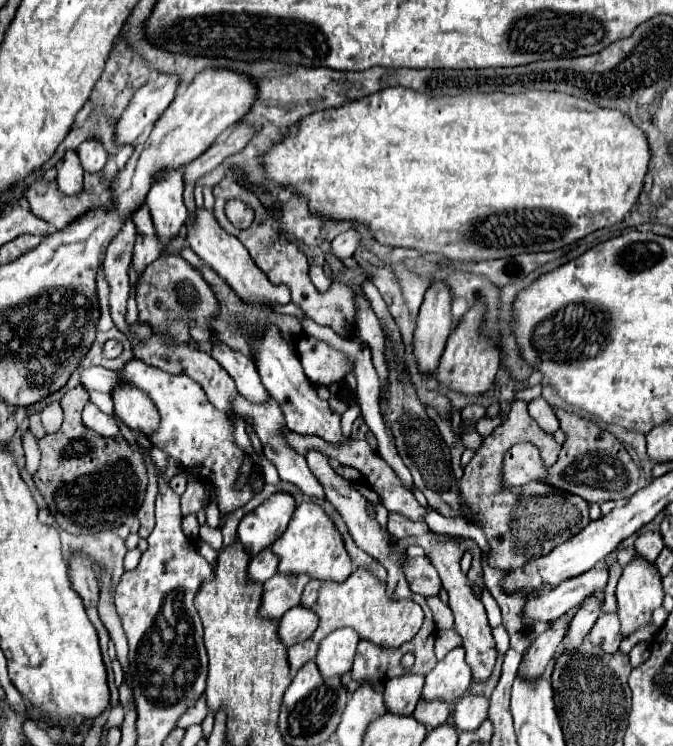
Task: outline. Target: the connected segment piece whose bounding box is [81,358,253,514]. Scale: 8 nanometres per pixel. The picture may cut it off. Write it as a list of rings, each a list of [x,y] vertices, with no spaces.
[[[133,358],[121,372],[91,366],[81,372],[81,384],[91,390],[99,390],[105,394],[111,394],[111,386],[119,382],[131,382],[135,386],[141,386],[153,400],[160,414],[159,428],[149,437],[151,444],[167,450],[171,458],[177,458],[183,468],[199,466],[199,478],[203,482],[209,482],[215,488],[217,494],[217,508],[221,514],[235,512],[237,508],[245,506],[253,498],[251,490],[251,474],[245,482],[245,486],[237,488],[237,478],[245,460],[245,452],[237,446],[233,436],[233,420],[217,410],[209,400],[205,390],[187,376],[175,376],[169,372],[163,372],[155,366],[145,364],[143,360]]]

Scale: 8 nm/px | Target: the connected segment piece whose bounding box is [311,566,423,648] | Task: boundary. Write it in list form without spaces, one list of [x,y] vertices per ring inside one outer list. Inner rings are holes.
[[[355,568],[351,576],[337,584],[337,582],[323,582],[319,590],[319,600],[315,604],[315,614],[319,616],[319,628],[311,636],[313,642],[321,642],[327,634],[337,628],[351,626],[359,634],[377,646],[399,648],[401,644],[409,642],[423,624],[423,610],[413,600],[391,600],[385,594],[385,584],[377,580],[369,570]]]

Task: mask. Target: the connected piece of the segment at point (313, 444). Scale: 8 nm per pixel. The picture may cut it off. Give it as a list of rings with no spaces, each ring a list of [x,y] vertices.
[[[287,427],[283,429],[283,434],[288,444],[292,448],[295,448],[299,454],[305,454],[309,448],[317,448],[317,450],[321,450],[327,458],[337,458],[341,464],[347,464],[347,466],[357,468],[357,470],[363,474],[365,482],[379,494],[381,504],[383,504],[389,512],[399,512],[399,514],[405,514],[407,518],[423,520],[423,516],[425,516],[427,510],[413,498],[411,490],[407,490],[407,486],[405,486],[405,484],[401,482],[401,478],[393,472],[393,468],[391,468],[375,450],[371,450],[365,440],[349,440],[349,442],[343,444],[343,446],[331,446],[331,444],[327,444],[327,442],[323,442],[321,438],[315,438],[315,436],[299,436],[299,434],[291,432]]]

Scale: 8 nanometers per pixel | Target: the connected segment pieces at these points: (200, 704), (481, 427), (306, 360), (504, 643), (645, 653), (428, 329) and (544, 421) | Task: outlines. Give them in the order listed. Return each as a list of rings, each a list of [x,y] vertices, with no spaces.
[[[201,694],[201,696],[197,698],[197,702],[195,702],[193,706],[189,706],[187,712],[177,720],[177,726],[179,726],[179,728],[189,728],[189,726],[193,726],[193,724],[201,724],[207,714],[209,714],[209,708],[207,708],[207,704],[205,704],[205,696]]]
[[[499,414],[499,416],[495,416],[495,418],[483,416],[483,418],[479,418],[479,420],[475,422],[475,430],[479,432],[481,438],[487,438],[487,436],[489,436],[501,422],[503,422],[503,414]]]
[[[301,334],[295,342],[295,348],[307,378],[315,386],[329,386],[333,382],[341,382],[349,372],[353,372],[353,362],[341,350],[331,348],[323,340]]]
[[[495,626],[493,628],[493,640],[497,644],[497,650],[501,654],[505,654],[507,652],[507,646],[509,646],[509,636],[507,636],[507,632],[505,632],[503,626]]]
[[[640,642],[636,644],[629,653],[629,660],[631,666],[636,667],[645,662],[650,656],[650,646],[647,642]]]
[[[433,282],[425,292],[425,300],[417,314],[417,328],[413,338],[415,358],[421,372],[429,374],[437,368],[451,334],[451,288],[447,282]]]
[[[543,396],[531,400],[527,406],[529,406],[529,414],[535,418],[535,422],[541,426],[541,430],[553,434],[559,428],[559,422],[557,422],[551,406],[545,402]]]

